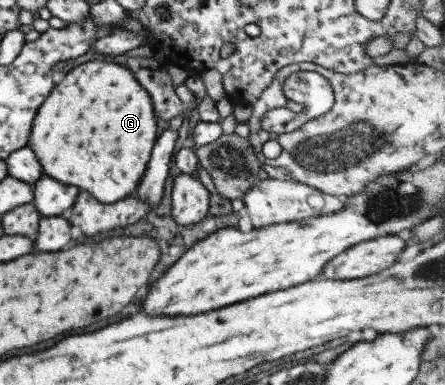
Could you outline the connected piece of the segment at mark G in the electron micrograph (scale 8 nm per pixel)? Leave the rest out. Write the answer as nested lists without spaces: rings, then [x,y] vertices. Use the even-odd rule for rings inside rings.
[[[89,60],[73,67],[58,84],[53,85],[33,117],[26,146],[35,154],[45,177],[77,186],[97,202],[117,202],[133,195],[131,192],[145,172],[149,152],[155,142],[155,118],[151,98],[133,78],[131,70],[113,62]]]

